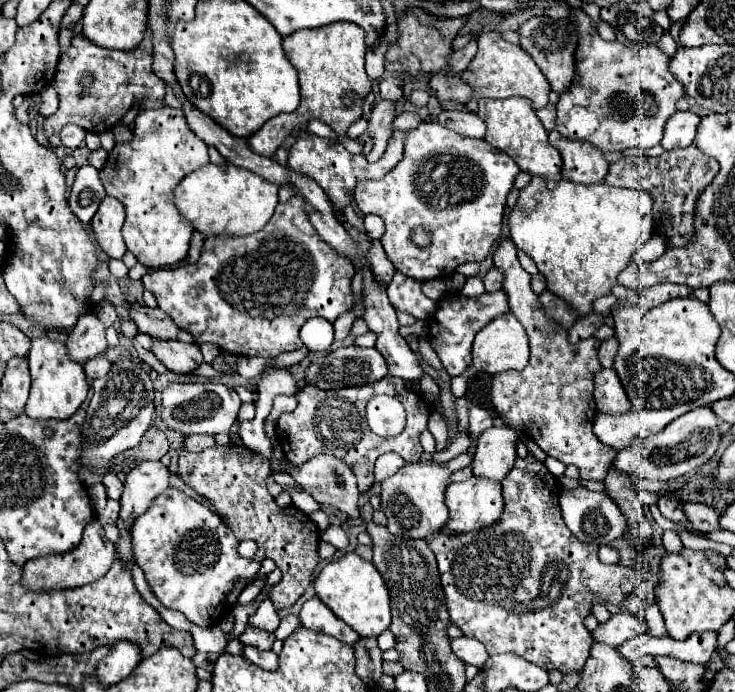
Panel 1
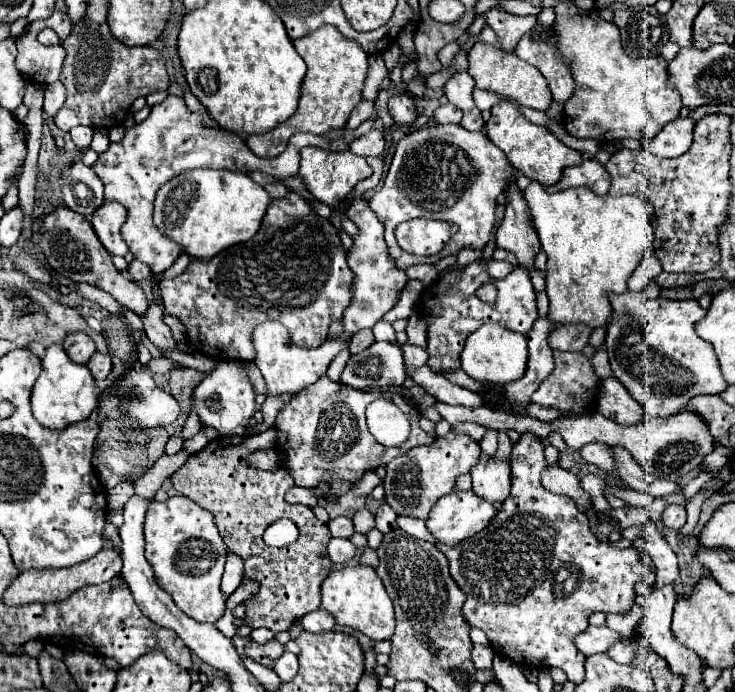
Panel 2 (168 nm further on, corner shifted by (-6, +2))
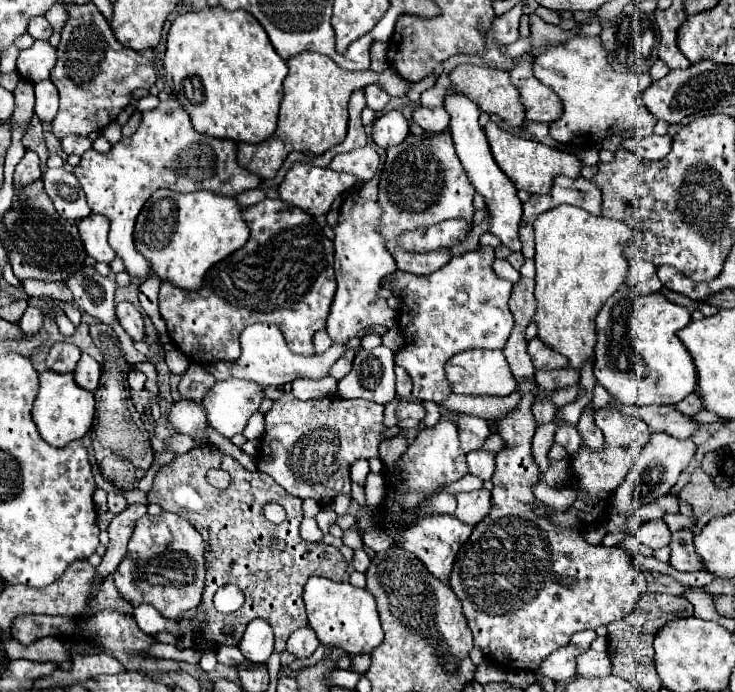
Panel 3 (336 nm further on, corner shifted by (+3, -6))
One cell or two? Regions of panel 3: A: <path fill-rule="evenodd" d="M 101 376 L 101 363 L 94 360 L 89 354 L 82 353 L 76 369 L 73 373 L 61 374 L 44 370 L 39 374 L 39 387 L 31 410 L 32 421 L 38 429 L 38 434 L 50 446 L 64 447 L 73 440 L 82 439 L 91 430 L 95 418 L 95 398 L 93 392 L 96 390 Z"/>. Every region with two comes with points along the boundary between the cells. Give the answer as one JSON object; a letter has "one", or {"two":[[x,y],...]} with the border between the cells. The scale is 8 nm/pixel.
{"A":{"two":[[73,372],[75,381],[92,393]]}}

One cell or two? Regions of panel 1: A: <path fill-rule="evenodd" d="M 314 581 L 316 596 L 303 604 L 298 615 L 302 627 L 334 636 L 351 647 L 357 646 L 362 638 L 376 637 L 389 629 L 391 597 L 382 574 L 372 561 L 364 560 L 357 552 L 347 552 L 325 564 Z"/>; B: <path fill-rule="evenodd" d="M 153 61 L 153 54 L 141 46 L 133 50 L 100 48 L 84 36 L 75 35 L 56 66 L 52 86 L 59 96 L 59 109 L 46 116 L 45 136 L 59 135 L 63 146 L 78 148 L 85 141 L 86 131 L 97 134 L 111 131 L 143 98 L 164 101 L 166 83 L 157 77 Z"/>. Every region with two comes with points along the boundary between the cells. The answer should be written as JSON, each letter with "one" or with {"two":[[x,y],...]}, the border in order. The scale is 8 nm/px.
{"A":{"two":[[315,596],[339,618],[362,637]]},"B":{"two":[[86,130],[78,125],[67,123],[58,134]]}}

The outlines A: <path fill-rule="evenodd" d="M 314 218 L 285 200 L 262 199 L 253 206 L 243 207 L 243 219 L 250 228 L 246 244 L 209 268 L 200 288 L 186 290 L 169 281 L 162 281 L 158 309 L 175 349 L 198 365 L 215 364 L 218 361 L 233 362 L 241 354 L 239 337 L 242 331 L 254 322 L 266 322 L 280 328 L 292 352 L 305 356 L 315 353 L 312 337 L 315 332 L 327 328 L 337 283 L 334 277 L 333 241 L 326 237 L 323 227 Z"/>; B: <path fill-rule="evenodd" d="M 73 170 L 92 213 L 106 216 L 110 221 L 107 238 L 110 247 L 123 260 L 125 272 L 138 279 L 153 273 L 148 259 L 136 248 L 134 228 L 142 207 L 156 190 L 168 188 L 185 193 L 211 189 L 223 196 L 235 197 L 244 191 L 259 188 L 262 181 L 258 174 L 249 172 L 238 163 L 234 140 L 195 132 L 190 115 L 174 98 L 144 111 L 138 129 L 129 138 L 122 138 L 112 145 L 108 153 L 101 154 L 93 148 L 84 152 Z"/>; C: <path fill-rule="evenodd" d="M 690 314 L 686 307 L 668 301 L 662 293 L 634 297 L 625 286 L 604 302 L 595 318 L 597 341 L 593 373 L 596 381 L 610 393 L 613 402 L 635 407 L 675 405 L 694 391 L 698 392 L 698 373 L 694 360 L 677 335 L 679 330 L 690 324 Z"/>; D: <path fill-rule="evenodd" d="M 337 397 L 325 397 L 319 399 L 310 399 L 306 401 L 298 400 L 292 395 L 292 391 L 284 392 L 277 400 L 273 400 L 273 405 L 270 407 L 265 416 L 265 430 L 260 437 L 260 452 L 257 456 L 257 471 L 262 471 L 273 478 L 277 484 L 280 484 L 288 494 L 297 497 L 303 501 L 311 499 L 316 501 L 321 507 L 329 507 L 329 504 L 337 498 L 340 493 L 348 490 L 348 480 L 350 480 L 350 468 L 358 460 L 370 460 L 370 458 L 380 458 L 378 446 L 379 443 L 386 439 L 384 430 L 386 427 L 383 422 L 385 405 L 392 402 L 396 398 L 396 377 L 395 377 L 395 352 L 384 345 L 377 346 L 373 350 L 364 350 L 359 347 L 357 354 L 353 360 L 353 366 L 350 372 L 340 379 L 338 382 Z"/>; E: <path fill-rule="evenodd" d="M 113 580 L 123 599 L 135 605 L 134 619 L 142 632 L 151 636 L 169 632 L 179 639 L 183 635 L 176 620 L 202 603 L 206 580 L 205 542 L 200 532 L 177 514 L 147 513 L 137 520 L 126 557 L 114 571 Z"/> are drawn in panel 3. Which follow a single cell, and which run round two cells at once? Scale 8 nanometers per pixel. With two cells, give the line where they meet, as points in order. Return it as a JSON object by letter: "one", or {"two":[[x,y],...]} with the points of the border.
{"A":"one","B":"one","C":"one","D":{"two":[[338,396],[370,399],[384,405]]},"E":{"two":[[135,605],[140,602],[151,603],[163,615],[175,620]]}}

